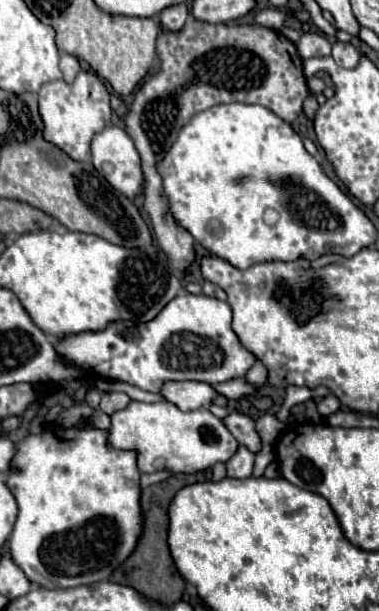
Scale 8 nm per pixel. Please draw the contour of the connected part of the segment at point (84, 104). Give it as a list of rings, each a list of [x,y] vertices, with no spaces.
[[[80,71],[74,83],[50,81],[40,89],[40,115],[44,121],[44,139],[58,145],[76,161],[90,161],[90,141],[110,123],[110,93],[100,77],[92,71]]]

